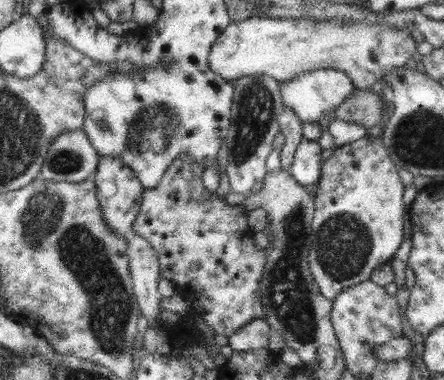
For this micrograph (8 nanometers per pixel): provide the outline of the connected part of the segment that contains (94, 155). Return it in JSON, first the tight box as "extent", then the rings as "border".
{"extent":[40,131,100,182],"border":[[[69,131],[51,143],[40,175],[54,182],[80,182],[95,175],[100,157],[84,131]]]}

